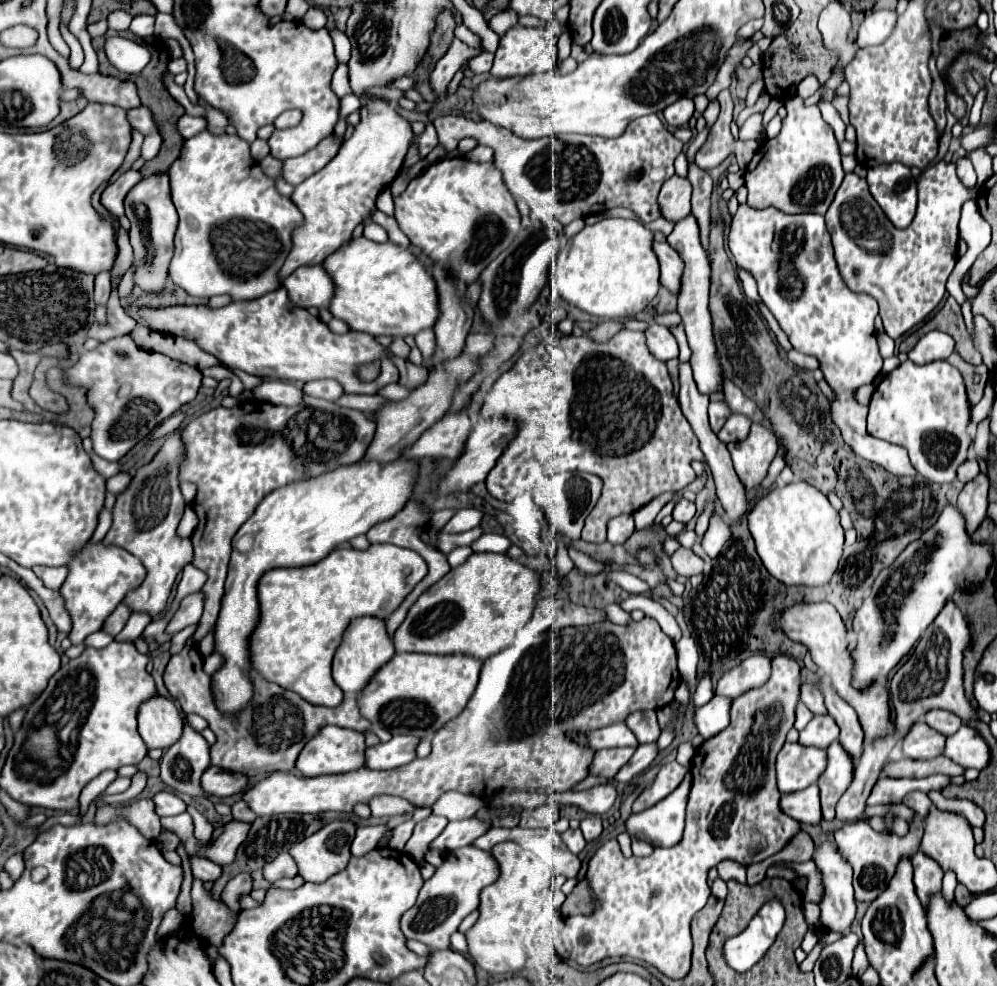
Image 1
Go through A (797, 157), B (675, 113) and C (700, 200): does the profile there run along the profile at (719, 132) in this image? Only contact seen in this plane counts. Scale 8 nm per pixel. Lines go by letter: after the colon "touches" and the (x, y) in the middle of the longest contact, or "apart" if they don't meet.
A: touches (753, 156)
B: apart
C: touches (700, 168)

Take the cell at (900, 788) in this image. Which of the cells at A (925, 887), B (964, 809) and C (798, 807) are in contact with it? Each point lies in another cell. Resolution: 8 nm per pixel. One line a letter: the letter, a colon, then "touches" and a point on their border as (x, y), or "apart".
A: apart
B: touches (935, 790)
C: apart

